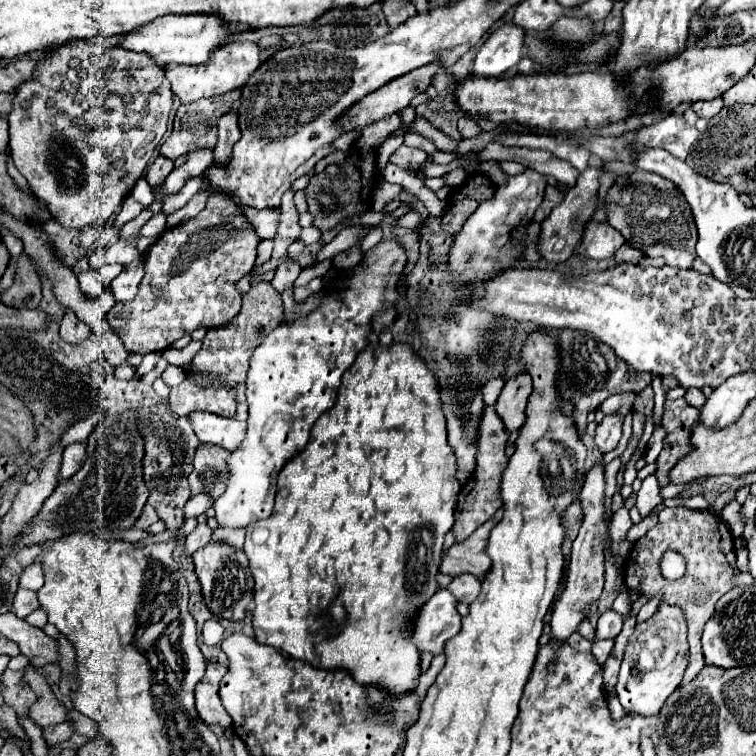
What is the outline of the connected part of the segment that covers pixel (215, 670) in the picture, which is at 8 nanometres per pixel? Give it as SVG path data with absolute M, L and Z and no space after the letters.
M207 663L207 671L205 671L203 679L195 687L195 705L197 705L199 717L207 725L219 723L219 727L223 727L223 729L229 727L229 723L231 723L229 715L219 699L219 681L223 679L225 673L227 673L225 663Z

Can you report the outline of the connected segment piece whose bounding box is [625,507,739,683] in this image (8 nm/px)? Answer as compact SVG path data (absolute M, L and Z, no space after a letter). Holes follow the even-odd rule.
M665 507L659 513L659 523L653 527L643 539L635 543L625 559L625 585L641 595L661 595L663 603L679 605L687 615L689 627L689 667L685 671L683 683L689 683L703 667L703 651L701 651L701 631L707 619L713 615L713 607L717 599L731 589L733 577L739 573L735 565L735 549L733 537L721 517L711 511L691 511L685 507ZM667 549L681 553L687 561L687 571L681 579L669 581L659 571L659 561Z

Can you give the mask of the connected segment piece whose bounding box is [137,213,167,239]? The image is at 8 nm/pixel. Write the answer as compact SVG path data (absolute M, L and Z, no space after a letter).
M161 213L161 215L153 215L143 227L141 227L141 231L139 231L139 235L137 235L137 239L139 237L151 237L151 239L155 239L163 229L165 229L165 215Z

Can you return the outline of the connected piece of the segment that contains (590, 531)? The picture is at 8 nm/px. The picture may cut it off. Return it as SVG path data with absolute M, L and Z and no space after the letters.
M603 465L593 467L583 483L581 489L581 507L583 507L583 525L579 529L579 535L573 543L571 549L571 563L569 563L569 573L567 573L567 587L561 593L561 599L555 603L553 615L551 615L551 637L553 639L567 639L571 633L577 631L577 625L585 619L583 613L589 607L591 601L599 599L601 591L603 591L603 541L607 535L607 527L603 521L603 489L605 489L605 479L603 479Z

